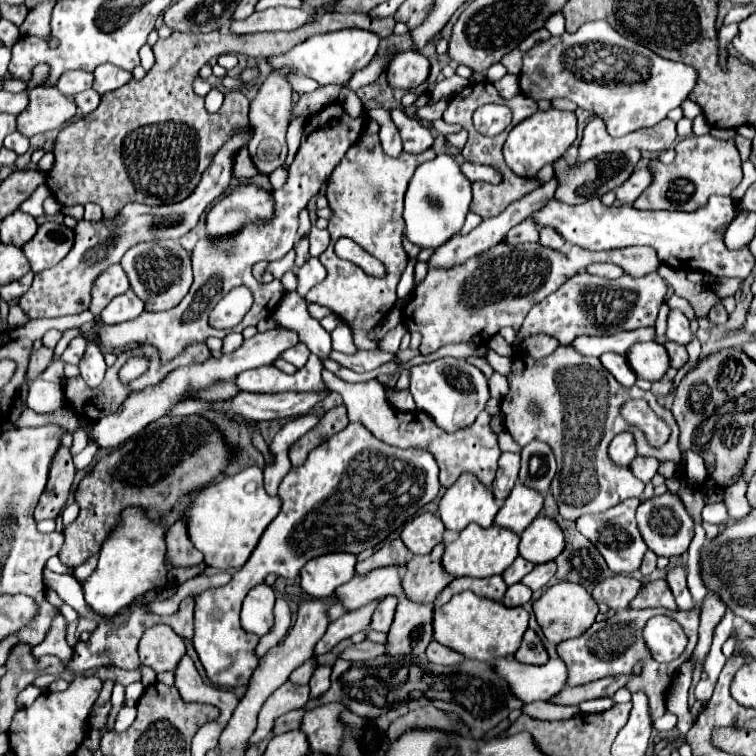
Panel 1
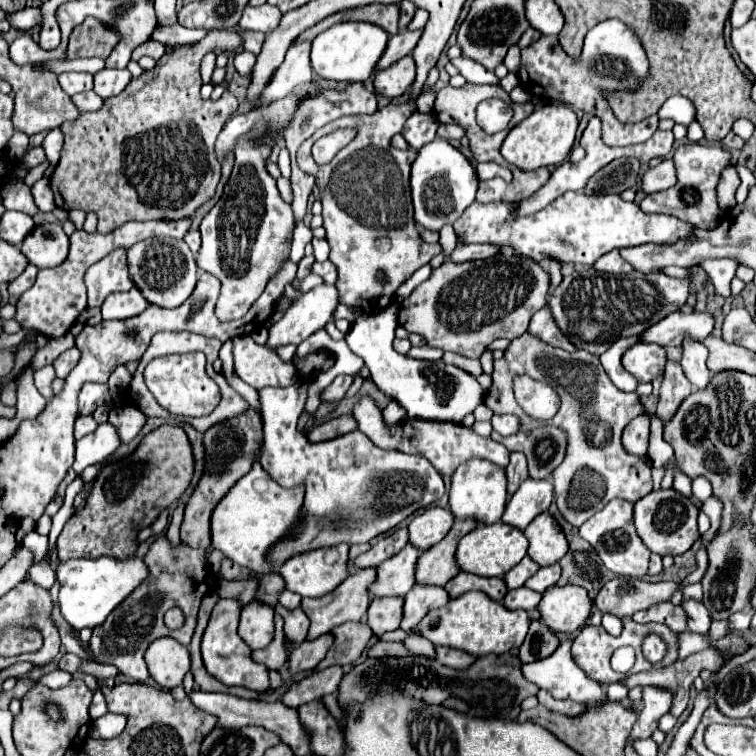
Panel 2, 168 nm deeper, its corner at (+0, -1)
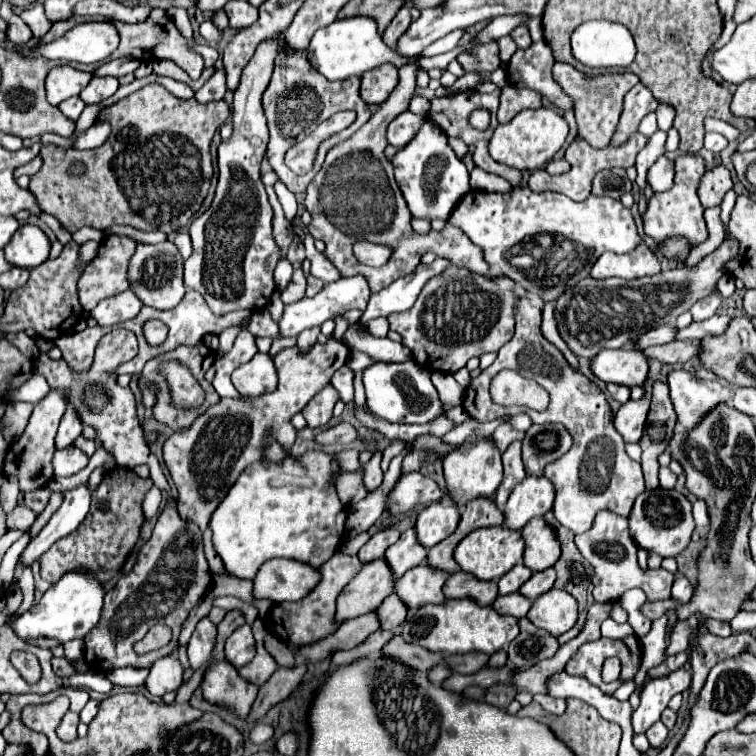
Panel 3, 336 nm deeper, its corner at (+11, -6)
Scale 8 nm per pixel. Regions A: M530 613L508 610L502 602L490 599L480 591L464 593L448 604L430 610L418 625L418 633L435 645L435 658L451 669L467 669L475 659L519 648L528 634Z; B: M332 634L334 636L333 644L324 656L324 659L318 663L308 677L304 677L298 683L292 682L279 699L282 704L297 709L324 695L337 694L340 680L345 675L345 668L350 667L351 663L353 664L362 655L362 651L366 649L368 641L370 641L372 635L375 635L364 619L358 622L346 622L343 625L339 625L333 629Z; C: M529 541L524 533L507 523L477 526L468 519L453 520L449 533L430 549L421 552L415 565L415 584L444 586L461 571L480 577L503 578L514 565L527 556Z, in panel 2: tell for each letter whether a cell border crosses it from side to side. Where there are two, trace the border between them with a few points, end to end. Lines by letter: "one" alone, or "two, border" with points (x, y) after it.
A: two, border (435, 646), (442, 644), (459, 648), (476, 658)
B: two, border (345, 667), (334, 664), (313, 672)
C: two, border (476, 526), (456, 545), (454, 559), (456, 565), (461, 569)

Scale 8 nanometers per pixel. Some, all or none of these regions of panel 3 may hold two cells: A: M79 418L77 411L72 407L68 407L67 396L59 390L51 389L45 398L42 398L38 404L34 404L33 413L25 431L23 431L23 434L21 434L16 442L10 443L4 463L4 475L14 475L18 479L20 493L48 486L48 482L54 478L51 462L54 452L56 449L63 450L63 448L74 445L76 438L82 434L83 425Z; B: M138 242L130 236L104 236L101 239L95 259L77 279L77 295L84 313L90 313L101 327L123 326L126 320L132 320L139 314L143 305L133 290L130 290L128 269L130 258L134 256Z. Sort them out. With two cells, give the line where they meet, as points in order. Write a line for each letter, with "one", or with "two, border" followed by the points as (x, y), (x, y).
A: two, border (67, 406), (59, 420), (54, 435), (54, 446), (56, 448)
B: two, border (129, 289), (127, 288), (112, 296), (105, 297), (90, 313)

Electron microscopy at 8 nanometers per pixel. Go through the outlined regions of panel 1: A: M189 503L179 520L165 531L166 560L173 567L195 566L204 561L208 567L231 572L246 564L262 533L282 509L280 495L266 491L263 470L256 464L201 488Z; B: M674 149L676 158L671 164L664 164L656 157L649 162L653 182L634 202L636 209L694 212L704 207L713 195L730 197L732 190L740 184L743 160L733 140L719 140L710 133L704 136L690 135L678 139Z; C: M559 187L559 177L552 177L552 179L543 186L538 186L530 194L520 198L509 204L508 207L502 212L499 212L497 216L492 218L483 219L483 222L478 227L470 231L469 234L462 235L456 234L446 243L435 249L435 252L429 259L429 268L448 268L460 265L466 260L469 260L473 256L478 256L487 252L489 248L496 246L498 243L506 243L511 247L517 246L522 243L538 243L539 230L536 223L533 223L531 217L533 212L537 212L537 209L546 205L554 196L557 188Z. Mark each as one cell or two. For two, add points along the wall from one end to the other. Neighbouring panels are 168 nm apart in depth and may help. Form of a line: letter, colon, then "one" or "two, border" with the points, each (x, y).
A: two, border (181, 517), (183, 516), (187, 520), (189, 539), (202, 554), (204, 560)
B: one
C: two, border (530, 217), (528, 216), (517, 223), (503, 237), (502, 241)

